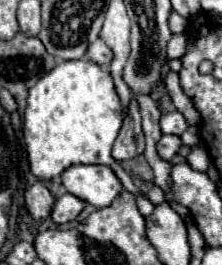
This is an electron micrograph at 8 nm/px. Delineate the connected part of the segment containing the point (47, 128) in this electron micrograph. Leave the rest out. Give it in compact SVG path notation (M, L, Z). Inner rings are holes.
M79 58L79 60L67 60L59 62L51 72L47 72L31 90L29 90L29 100L23 116L23 138L27 144L27 156L29 156L29 166L31 172L39 180L53 180L57 178L65 168L73 164L103 164L109 166L120 180L123 188L134 195L145 195L139 190L129 174L111 156L113 142L117 138L117 132L121 128L121 118L123 108L121 100L115 92L113 76L103 70L99 64L95 64L89 58Z

